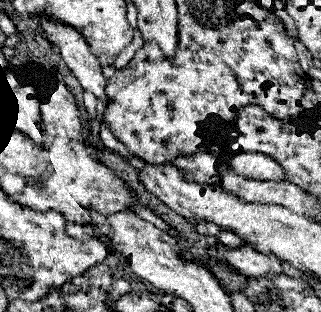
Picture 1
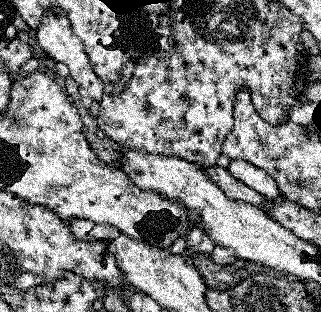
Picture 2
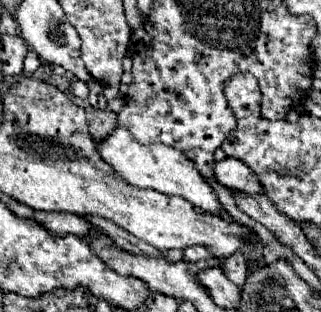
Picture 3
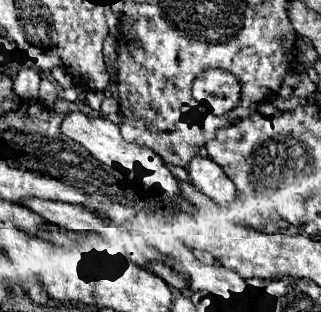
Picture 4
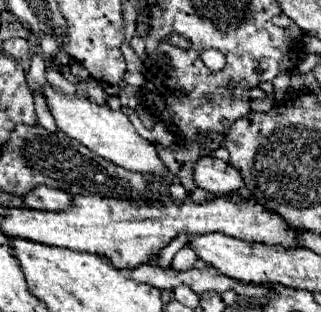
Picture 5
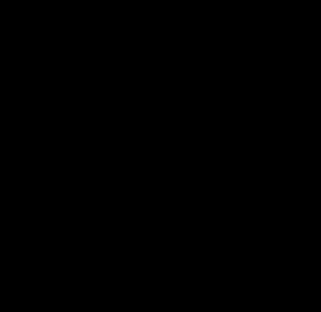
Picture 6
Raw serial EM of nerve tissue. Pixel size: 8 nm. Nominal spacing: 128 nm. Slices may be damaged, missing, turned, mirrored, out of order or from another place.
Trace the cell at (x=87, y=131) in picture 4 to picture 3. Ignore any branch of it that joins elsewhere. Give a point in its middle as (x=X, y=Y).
(x=156, y=167)

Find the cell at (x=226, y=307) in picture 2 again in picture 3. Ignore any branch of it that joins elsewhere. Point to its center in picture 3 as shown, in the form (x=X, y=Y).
(x=228, y=296)

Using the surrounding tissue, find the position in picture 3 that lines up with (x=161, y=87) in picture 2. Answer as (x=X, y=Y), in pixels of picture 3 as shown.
(x=161, y=86)

